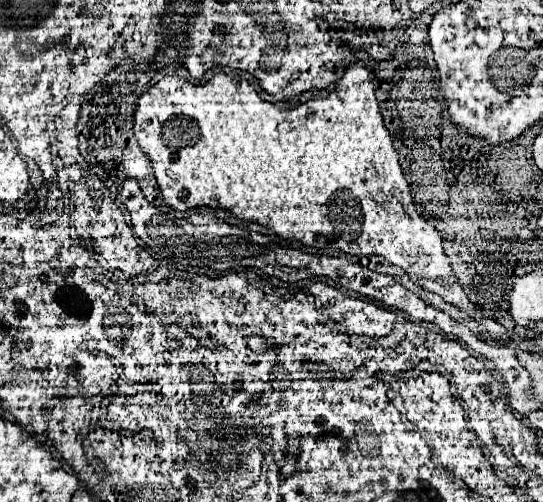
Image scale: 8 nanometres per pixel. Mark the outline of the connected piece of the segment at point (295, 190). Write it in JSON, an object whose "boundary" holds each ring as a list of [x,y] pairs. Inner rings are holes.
{"boundary":[[[356,62],[344,70],[342,80],[336,84],[336,90],[326,96],[326,100],[312,98],[312,100],[308,100],[296,108],[288,108],[288,110],[282,104],[264,102],[262,98],[258,98],[258,94],[250,86],[250,82],[236,82],[228,74],[216,74],[206,84],[190,84],[190,82],[170,74],[170,76],[164,76],[164,80],[160,80],[158,84],[154,84],[144,96],[140,96],[140,102],[138,102],[134,114],[133,129],[140,148],[152,160],[152,168],[154,168],[154,176],[158,182],[158,188],[160,188],[160,196],[166,206],[172,206],[174,210],[180,210],[180,212],[186,212],[192,208],[202,208],[202,206],[220,208],[220,210],[232,212],[232,216],[236,216],[240,220],[268,226],[276,236],[280,236],[284,240],[298,240],[304,246],[332,248],[332,250],[340,250],[350,256],[370,256],[370,254],[384,256],[390,264],[402,268],[414,284],[418,284],[420,288],[424,288],[428,292],[438,294],[448,304],[462,308],[462,286],[456,284],[456,290],[454,290],[454,270],[450,270],[450,258],[444,252],[442,236],[438,230],[434,230],[434,226],[430,226],[418,214],[418,210],[414,206],[414,198],[410,194],[408,180],[404,178],[404,172],[402,172],[402,166],[398,160],[398,152],[392,146],[392,136],[384,126],[384,118],[380,114],[378,100],[374,96],[374,84],[370,80],[370,72],[366,70],[366,66],[362,62]]]}

